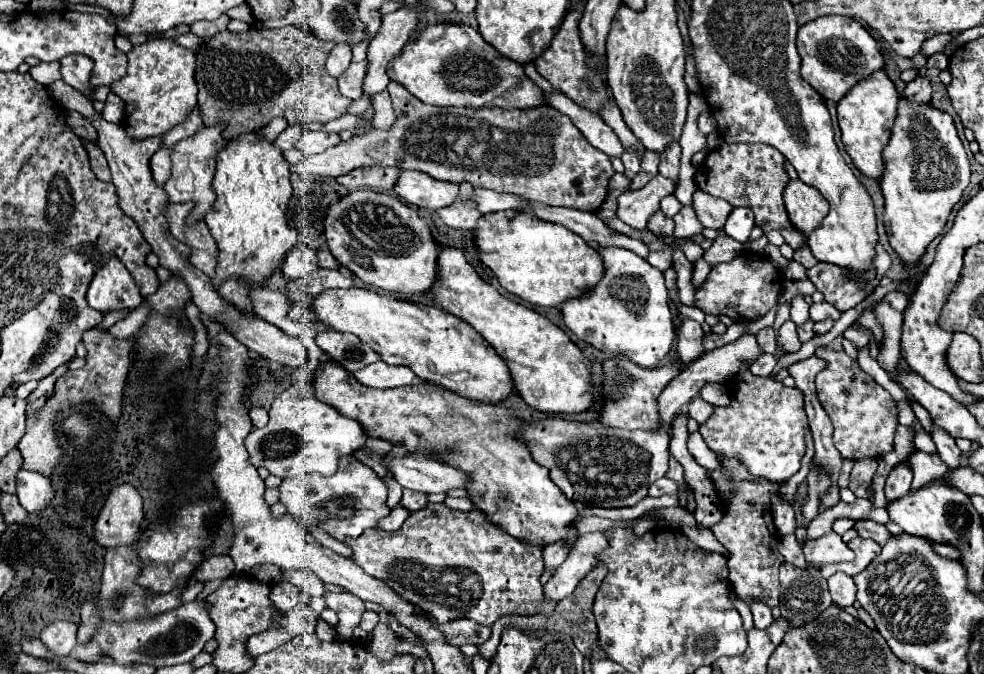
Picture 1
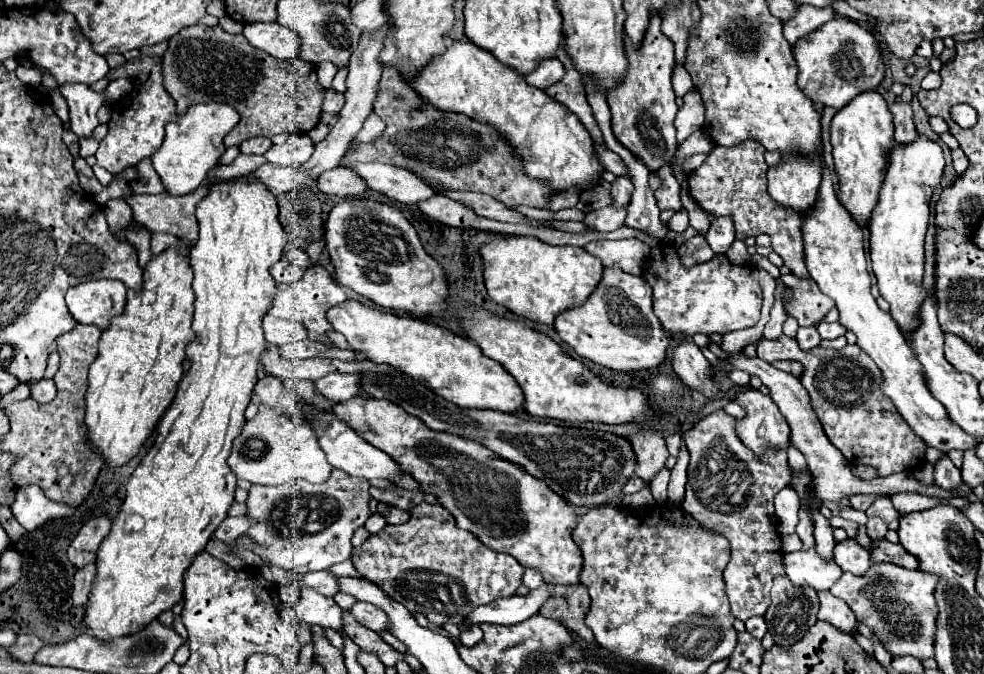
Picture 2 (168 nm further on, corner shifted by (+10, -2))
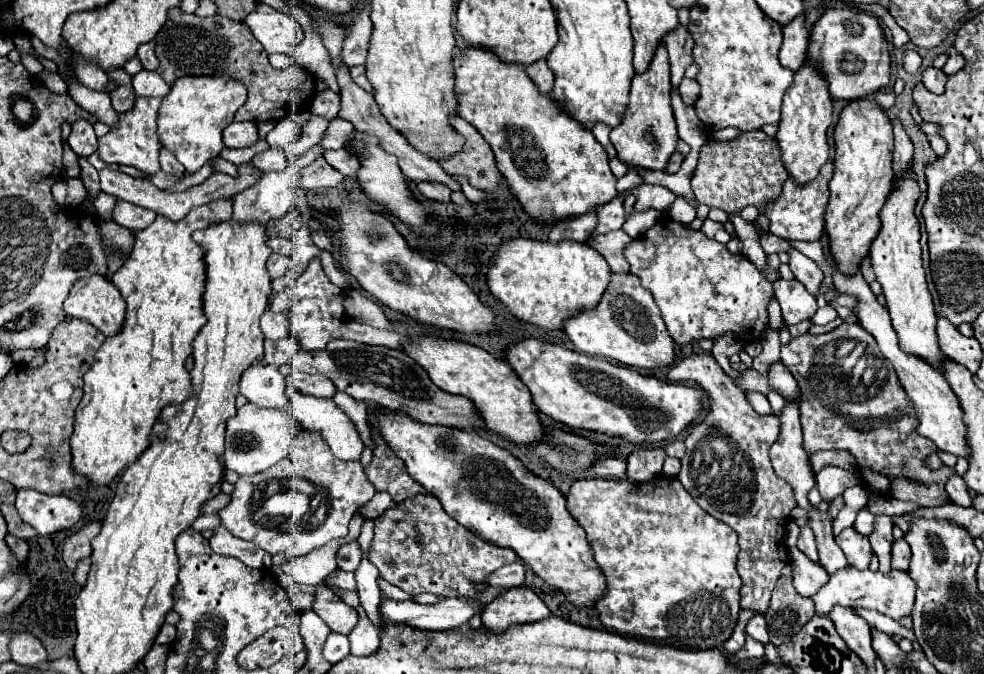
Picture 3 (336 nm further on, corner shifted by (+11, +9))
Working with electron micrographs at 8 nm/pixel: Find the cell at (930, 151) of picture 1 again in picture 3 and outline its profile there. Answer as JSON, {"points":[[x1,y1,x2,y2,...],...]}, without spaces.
{"points":[[907,172,897,180,897,186,889,194,885,206,881,208,881,232,871,244,871,266,877,274,877,282,883,288,883,296,887,300,887,310,891,316,891,324,897,332,899,344,903,352,921,356,921,360,929,360,941,372,941,360,947,356,941,352,937,334,935,334,935,306,931,292,927,288,925,270,921,264,921,244,919,244,919,222,915,218,915,202,919,198,919,186,915,182,915,174]]}

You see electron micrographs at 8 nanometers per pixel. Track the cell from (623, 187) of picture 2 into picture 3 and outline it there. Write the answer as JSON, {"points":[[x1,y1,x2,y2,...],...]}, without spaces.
{"points":[[617,196,615,200,607,202,597,210,597,230,593,230,593,236,605,234,611,230,619,230,625,222,625,210,623,210,623,200]]}

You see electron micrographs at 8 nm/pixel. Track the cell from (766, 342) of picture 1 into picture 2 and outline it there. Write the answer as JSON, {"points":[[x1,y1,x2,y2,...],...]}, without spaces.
{"points":[[780,335,774,341,762,339,758,343,758,357,766,363,786,359,800,361,804,365,800,383,806,387,812,409,818,415,830,443,842,451,848,463,874,465,880,475,886,477,898,473,902,463,920,463,920,457,924,457,926,443,922,443,898,411,894,411,892,399,886,399,880,389,882,375,878,367,864,351,860,351,858,345,846,345,844,349,814,347,810,351,802,351,796,339]]}

